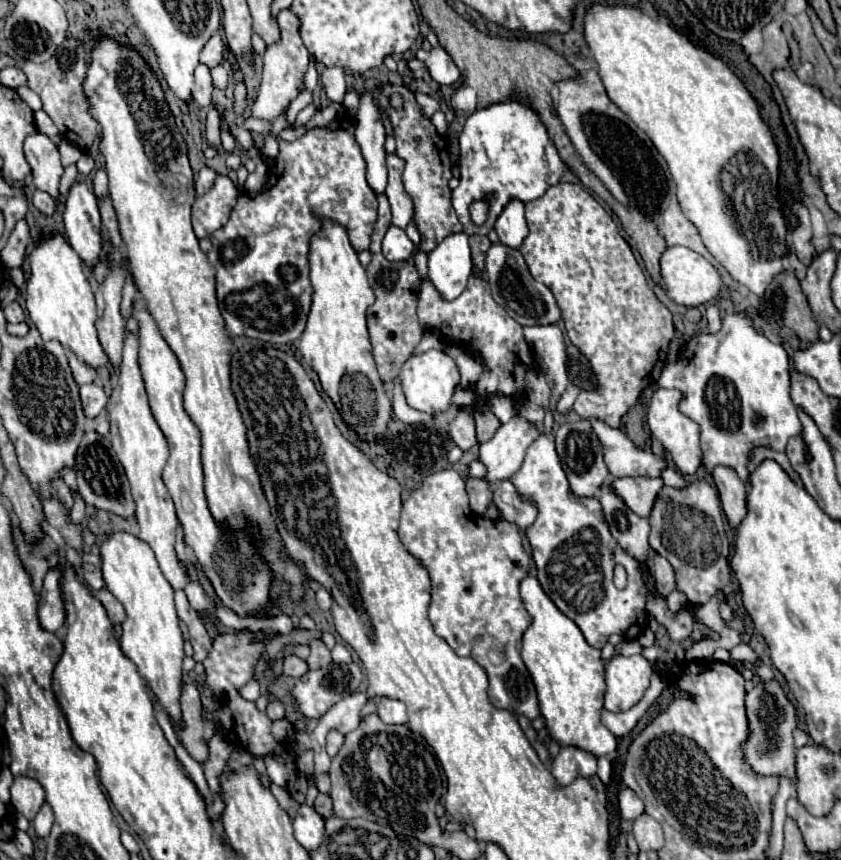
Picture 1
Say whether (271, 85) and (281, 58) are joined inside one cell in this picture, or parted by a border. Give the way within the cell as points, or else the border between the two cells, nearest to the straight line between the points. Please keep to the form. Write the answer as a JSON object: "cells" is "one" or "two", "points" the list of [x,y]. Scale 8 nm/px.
{"cells":"one","points":[[280,73]]}

